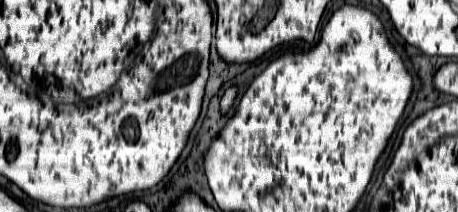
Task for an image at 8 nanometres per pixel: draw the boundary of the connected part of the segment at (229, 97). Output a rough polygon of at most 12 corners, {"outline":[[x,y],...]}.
{"outline":[[237,86],[225,90],[219,106],[221,116],[233,108]]}

